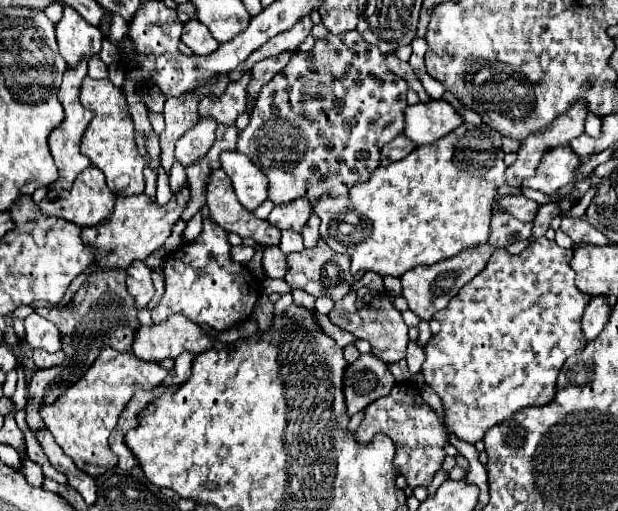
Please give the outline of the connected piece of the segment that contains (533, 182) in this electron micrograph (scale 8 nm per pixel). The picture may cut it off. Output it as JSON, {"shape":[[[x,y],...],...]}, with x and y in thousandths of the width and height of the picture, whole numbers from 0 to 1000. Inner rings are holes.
{"shape":[[[903,284],[903,292],[890,292],[883,307],[877,307],[867,342],[854,346],[845,362],[858,370],[871,370],[883,382],[903,378],[903,370],[916,366],[919,358],[945,354],[951,342],[935,339],[939,307],[926,295],[922,284]]]}

